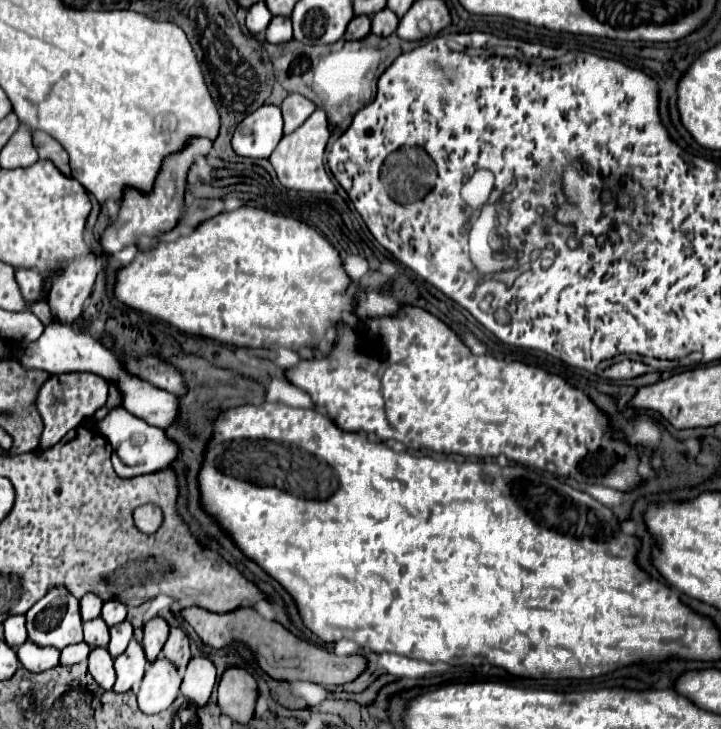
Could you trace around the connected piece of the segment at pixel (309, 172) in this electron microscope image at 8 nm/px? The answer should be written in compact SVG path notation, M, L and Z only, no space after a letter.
M315 110L301 128L297 128L293 134L283 136L277 148L273 150L269 162L273 164L279 182L287 190L295 190L295 192L335 192L335 184L327 176L323 166L323 152L327 142L329 142L327 116L323 110Z

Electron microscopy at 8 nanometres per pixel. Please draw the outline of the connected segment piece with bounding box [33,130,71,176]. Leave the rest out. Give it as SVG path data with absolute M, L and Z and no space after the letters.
M35 130L33 132L33 144L35 144L41 160L51 160L65 176L71 176L69 154L63 150L63 146L53 136L49 136L47 132Z

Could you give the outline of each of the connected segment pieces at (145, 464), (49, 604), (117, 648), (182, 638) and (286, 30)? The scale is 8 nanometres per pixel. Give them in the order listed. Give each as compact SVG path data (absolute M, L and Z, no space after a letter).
M123 406L111 408L107 412L107 416L97 422L97 428L111 442L111 446L113 446L113 466L115 466L117 474L123 476L123 478L163 470L179 458L179 444L175 440L171 440L161 428L149 426L147 422L129 414Z
M65 586L49 588L47 596L43 596L39 602L35 602L25 616L27 616L29 638L35 644L55 646L55 648L63 650L65 646L77 644L83 640L83 622L81 622L81 614L79 614L79 600Z
M123 620L123 622L115 624L115 626L111 626L111 642L109 642L109 646L107 646L109 654L111 654L113 658L121 656L121 654L125 652L127 644L131 642L131 638L133 638L133 626L131 626L131 622Z
M171 628L169 638L163 646L163 656L167 656L179 670L183 670L187 666L187 660L191 660L189 640L181 628Z
M275 16L269 24L269 28L265 30L265 40L271 44L281 44L293 38L293 30L291 30L291 18L289 16Z

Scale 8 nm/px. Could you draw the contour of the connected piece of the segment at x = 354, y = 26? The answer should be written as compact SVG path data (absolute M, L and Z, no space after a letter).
M355 16L345 32L345 40L361 40L371 32L371 18L369 16Z

